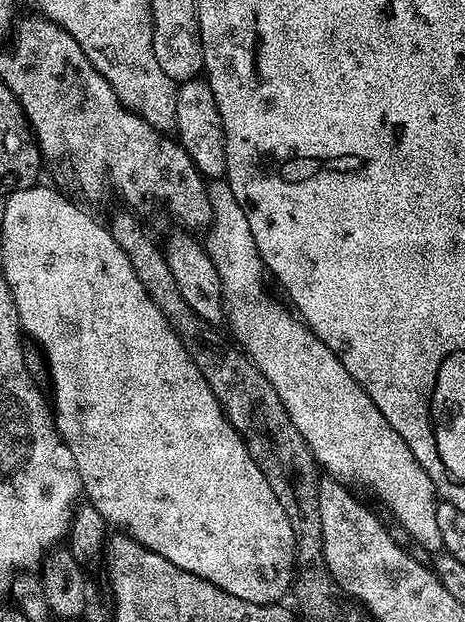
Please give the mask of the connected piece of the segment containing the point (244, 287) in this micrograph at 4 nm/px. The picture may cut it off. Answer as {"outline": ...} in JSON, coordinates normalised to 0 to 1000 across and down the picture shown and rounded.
{"outline":[[[460,291],[447,305],[456,357],[439,395],[473,439],[482,500],[503,529],[501,543],[600,633],[684,751],[701,751],[699,759],[729,773],[763,770],[787,786],[809,777],[817,783],[865,783],[869,789],[938,789],[903,741],[886,735],[886,722],[869,715],[869,703],[826,677],[826,664],[800,651],[800,638],[740,593],[723,568],[622,498],[602,500],[555,481],[555,442],[566,428],[542,368],[533,368],[533,349],[505,323],[492,294]]]}

